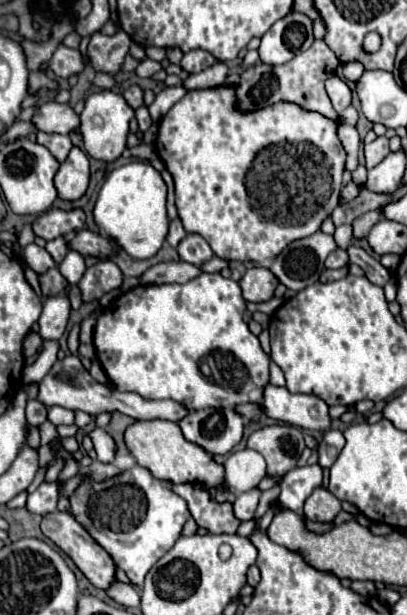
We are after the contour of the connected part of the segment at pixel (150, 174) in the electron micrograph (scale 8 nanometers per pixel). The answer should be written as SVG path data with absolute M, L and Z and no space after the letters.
M135 160L115 168L107 176L105 184L99 190L93 216L97 226L109 238L113 238L127 254L131 254L137 260L145 260L157 254L167 236L169 220L165 210L165 196L167 186L161 174L149 162Z

